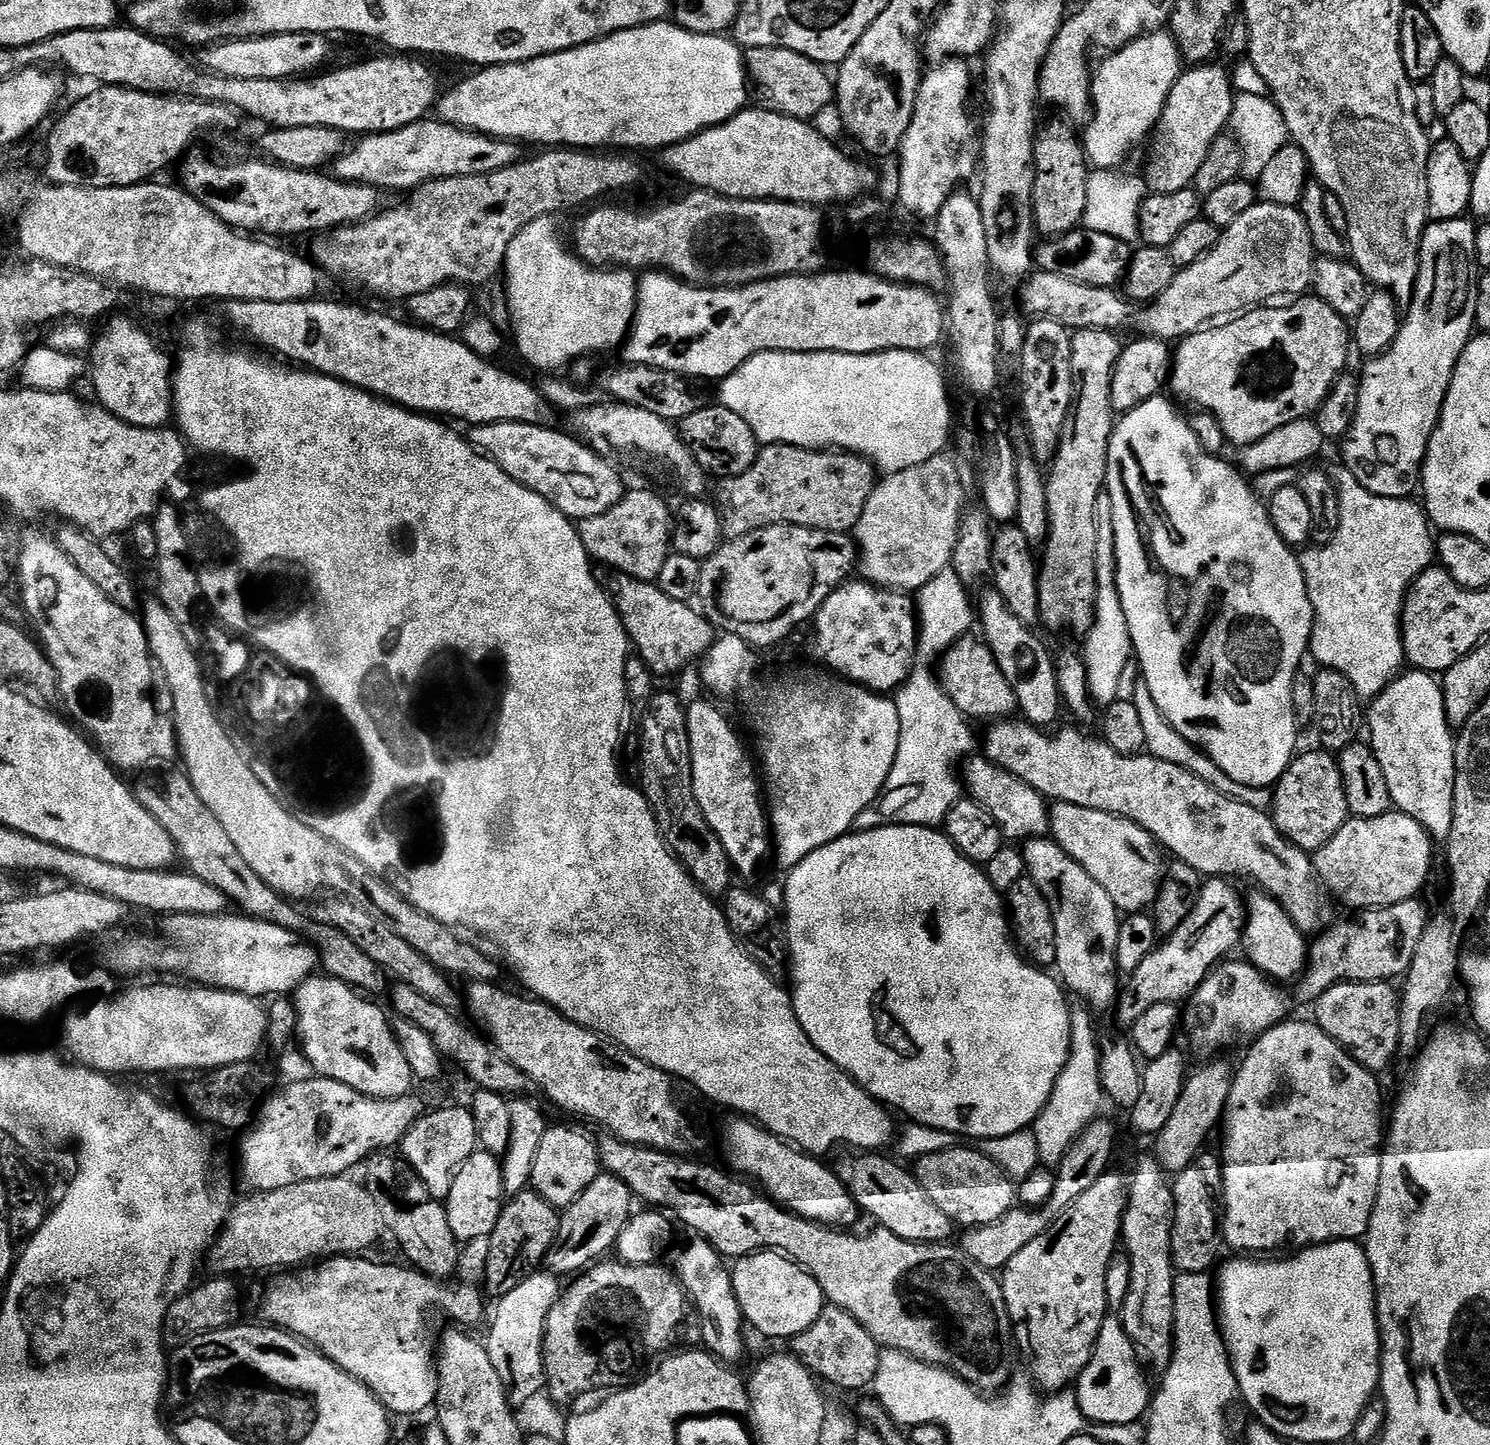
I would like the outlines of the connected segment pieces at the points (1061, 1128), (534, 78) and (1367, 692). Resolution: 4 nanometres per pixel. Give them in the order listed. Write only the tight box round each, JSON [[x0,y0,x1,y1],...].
[[1034,1006,1106,1166],[438,22,750,150],[1298,462,1433,702]]

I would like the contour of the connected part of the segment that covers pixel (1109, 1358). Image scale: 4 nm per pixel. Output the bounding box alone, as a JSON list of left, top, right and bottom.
[1074,1315,1154,1424]

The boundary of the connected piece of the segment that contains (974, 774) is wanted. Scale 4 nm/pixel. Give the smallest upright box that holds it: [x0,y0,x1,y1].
[962,754,1052,841]

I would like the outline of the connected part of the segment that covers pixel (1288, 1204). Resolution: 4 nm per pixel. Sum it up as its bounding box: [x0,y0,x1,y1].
[1222,1018,1386,1254]

